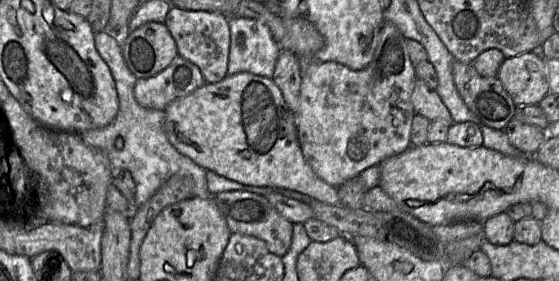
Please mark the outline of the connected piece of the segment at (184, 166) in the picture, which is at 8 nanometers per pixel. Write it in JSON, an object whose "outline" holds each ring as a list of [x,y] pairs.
{"outline":[[[108,31],[94,33],[95,48],[110,68],[119,99],[119,110],[115,119],[107,126],[77,132],[83,141],[103,152],[112,169],[128,170],[136,183],[137,206],[144,204],[174,174],[190,176],[194,181],[194,196],[211,197],[206,180],[206,170],[192,159],[180,153],[169,141],[164,130],[165,111],[140,106],[134,97],[137,77],[128,68],[122,47]]]}

